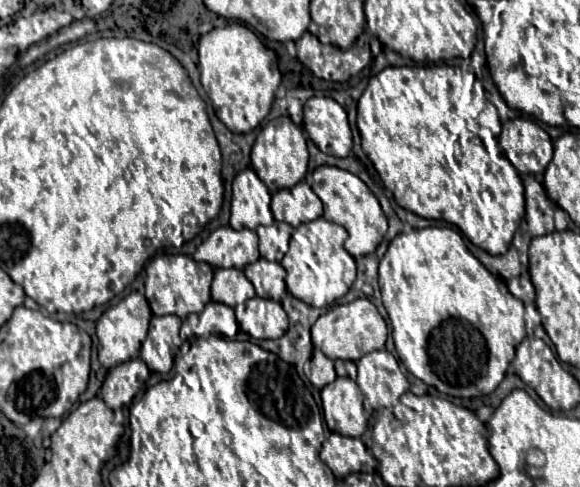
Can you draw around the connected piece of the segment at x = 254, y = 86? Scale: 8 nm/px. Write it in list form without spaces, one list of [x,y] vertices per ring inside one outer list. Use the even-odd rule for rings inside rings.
[[[237,21],[205,33],[199,39],[197,51],[201,85],[207,91],[219,121],[223,121],[233,133],[253,131],[271,111],[275,91],[281,83],[281,71],[275,51],[267,49],[247,25]]]

